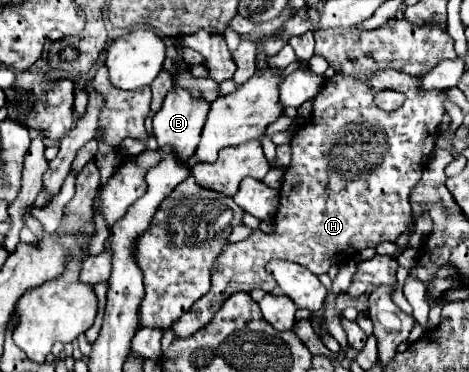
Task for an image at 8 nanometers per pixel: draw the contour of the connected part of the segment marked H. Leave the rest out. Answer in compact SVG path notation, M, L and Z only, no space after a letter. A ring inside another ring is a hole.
M379 72L371 80L373 88L390 88L407 95L405 106L395 112L385 112L373 104L373 88L361 84L359 80L347 76L329 78L319 94L313 98L313 118L293 132L291 148L293 158L289 168L285 170L281 184L279 208L275 214L275 232L265 234L255 230L251 238L235 244L225 244L225 252L221 260L217 260L217 268L213 268L213 284L211 290L193 304L193 308L177 320L171 330L175 338L189 338L201 328L205 328L217 308L243 288L243 292L251 292L261 288L265 292L273 292L275 280L265 272L265 264L273 258L283 258L307 266L313 274L327 272L333 264L341 264L347 258L355 256L359 250L377 246L379 242L395 242L399 234L403 234L411 226L411 204L409 194L415 184L421 180L421 170L431 156L437 140L437 126L441 122L443 110L443 94L439 90L419 92L419 80L411 80L411 76L399 72Z

